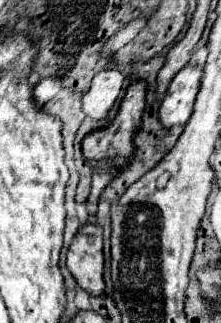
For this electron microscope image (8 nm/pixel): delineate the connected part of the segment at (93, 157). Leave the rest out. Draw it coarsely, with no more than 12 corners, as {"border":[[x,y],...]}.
{"border":[[132,80],[116,118],[82,140],[94,166],[88,212],[94,216],[114,162],[132,156],[146,106],[146,82]]}

